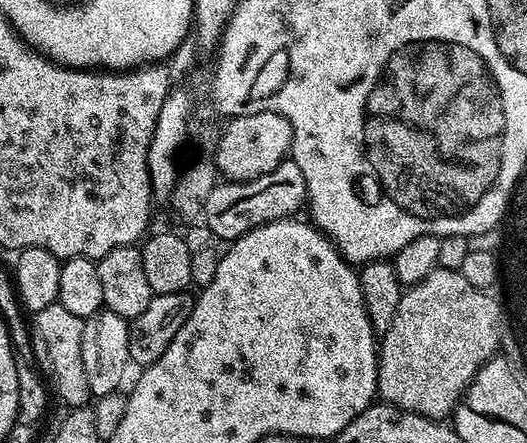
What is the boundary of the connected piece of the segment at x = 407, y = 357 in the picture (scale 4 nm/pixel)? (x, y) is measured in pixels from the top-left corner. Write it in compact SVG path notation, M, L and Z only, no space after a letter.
M437 268L430 271L426 277L420 282L415 282L414 285L407 287L401 293L398 300L398 312L394 312L394 320L390 320L390 328L382 335L378 342L378 369L376 371L376 388L379 397L383 399L389 406L397 406L406 412L414 412L421 414L427 418L444 420L455 411L460 399L464 397L464 393L468 391L468 386L474 380L474 376L479 372L489 360L496 356L497 350L501 346L501 333L504 328L504 311L502 302L499 297L495 298L495 293L487 290L479 290L474 288L474 284L469 284L466 276L460 274L459 269L443 270Z

